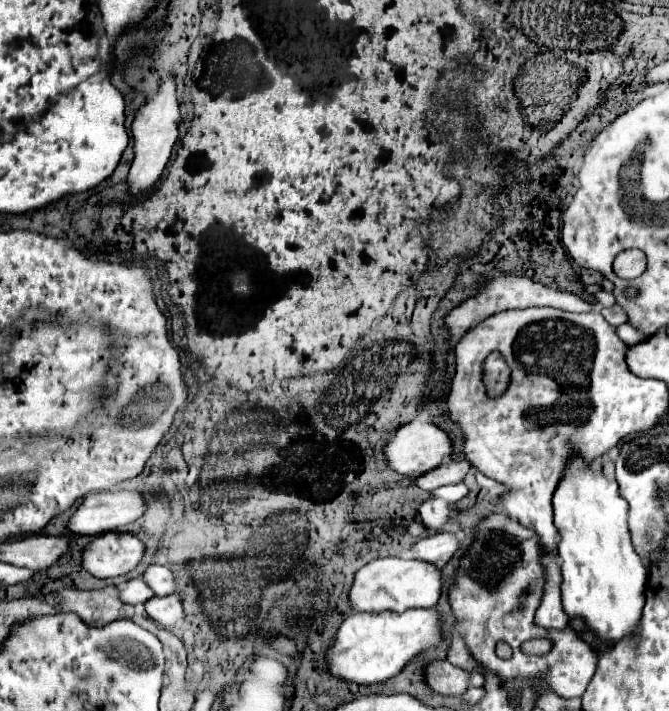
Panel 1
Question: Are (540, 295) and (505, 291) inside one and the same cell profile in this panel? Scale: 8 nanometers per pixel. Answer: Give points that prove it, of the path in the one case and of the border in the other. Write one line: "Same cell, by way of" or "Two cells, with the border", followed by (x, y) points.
Same cell, by way of (521, 286)

